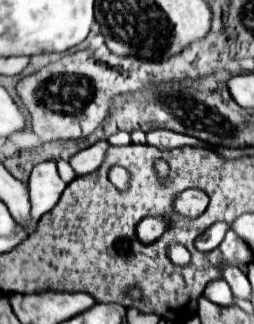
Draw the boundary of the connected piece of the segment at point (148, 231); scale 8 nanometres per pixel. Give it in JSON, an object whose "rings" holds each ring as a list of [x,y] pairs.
{"rings":[[[146,216],[138,222],[138,228],[136,228],[138,240],[142,244],[152,244],[166,232],[168,226],[170,226],[170,218],[166,216]]]}

